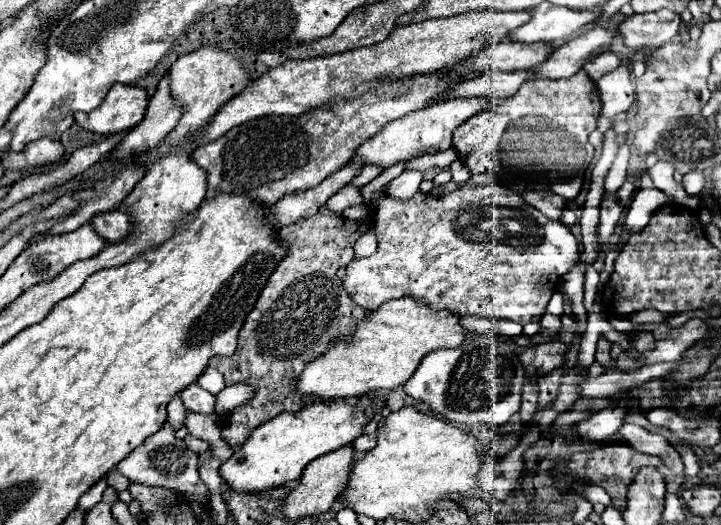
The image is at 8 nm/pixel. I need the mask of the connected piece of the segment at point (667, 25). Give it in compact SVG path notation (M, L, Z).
M657 10L627 16L627 26L619 30L631 50L655 50L673 40L679 32L681 16L671 10Z

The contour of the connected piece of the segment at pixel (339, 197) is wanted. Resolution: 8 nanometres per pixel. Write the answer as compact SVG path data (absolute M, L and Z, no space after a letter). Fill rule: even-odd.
M345 186L326 202L326 206L335 214L342 215L346 208L362 202L363 197L361 196L359 188Z

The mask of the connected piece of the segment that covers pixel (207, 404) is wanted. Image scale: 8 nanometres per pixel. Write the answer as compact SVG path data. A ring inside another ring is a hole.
M195 382L181 392L181 400L183 400L187 410L191 410L191 412L203 412L203 414L213 412L213 404L215 404L215 396L205 392Z

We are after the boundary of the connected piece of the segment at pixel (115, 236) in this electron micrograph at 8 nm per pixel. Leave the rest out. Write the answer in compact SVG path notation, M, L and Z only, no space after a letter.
M111 210L105 214L97 214L91 220L91 226L103 236L107 242L121 242L133 232L133 218L129 212L119 212Z

